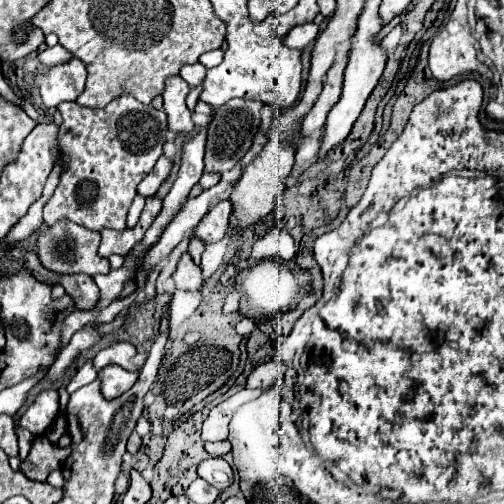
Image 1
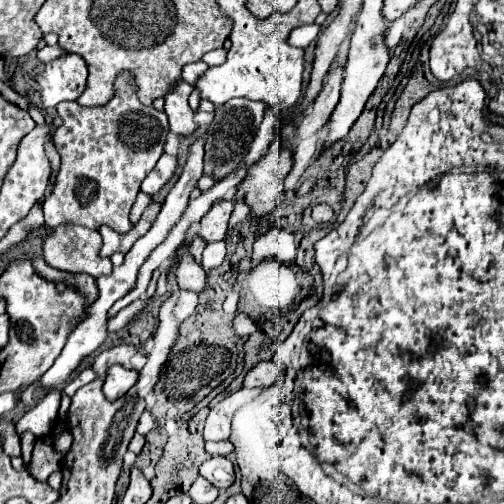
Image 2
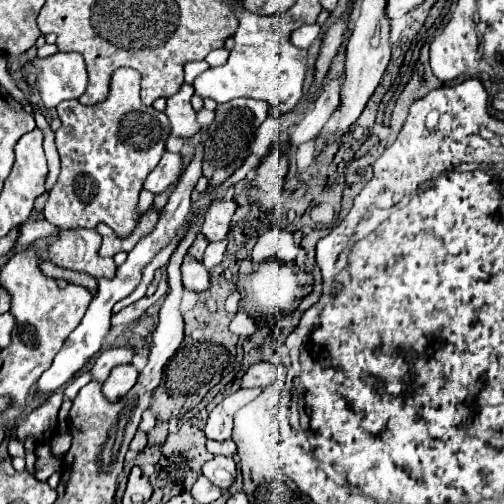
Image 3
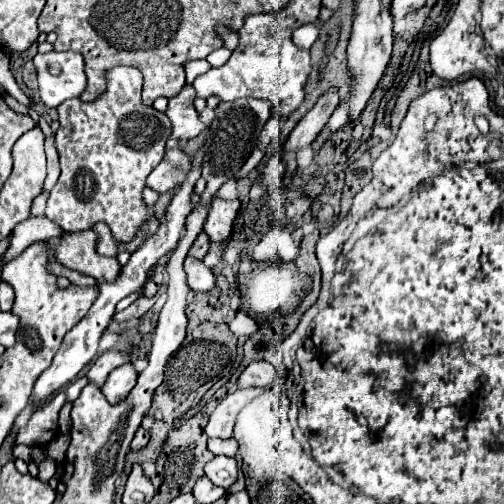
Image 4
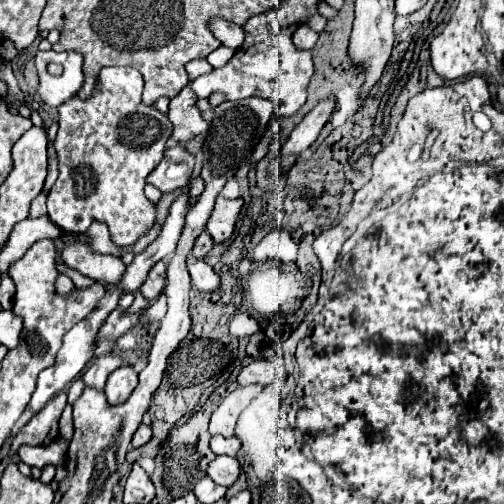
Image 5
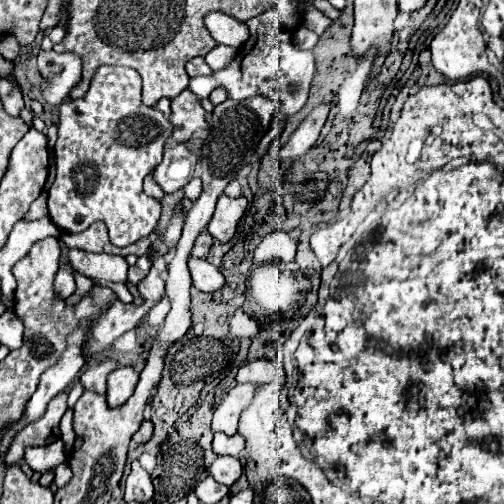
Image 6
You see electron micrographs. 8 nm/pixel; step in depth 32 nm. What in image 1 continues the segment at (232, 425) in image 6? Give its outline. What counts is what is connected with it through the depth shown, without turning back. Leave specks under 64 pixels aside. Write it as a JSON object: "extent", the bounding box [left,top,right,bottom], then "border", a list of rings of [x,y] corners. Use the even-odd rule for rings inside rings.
{"extent":[202,388,262,442],"border":[[[244,388],[240,392],[236,392],[234,396],[230,396],[228,400],[220,402],[218,406],[214,406],[208,414],[208,418],[204,420],[204,426],[202,426],[202,440],[210,440],[210,442],[216,442],[216,440],[226,440],[228,438],[228,424],[232,420],[232,414],[246,402],[258,398],[262,394],[262,390],[250,390],[250,388]]]}

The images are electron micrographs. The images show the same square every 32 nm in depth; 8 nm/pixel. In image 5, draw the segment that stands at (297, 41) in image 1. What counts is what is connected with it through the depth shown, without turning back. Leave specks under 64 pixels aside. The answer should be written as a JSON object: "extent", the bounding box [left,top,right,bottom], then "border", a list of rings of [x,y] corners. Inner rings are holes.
{"extent":[294,24,318,50],"border":[[[302,24],[302,26],[294,32],[294,44],[296,44],[300,50],[312,50],[314,44],[316,44],[316,40],[318,40],[318,34],[316,34],[310,26],[306,26],[306,24]]]}

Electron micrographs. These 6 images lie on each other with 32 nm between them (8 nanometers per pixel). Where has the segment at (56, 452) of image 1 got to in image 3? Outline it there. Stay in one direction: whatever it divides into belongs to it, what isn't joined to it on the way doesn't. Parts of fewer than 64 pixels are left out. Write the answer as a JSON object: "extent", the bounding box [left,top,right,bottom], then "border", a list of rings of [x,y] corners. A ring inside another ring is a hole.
{"extent":[36,442,60,482],"border":[[[48,442],[38,444],[36,446],[36,452],[38,452],[38,456],[36,456],[36,478],[42,480],[42,482],[46,482],[54,472],[58,472],[60,460],[50,454]]]}

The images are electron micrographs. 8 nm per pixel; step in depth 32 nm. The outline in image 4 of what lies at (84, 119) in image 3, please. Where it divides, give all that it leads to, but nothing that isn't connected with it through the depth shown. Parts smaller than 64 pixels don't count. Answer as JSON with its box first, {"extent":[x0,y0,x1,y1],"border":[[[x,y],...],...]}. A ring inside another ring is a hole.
{"extent":[46,66,172,244],"border":[[[116,66],[110,68],[104,78],[106,92],[100,94],[96,100],[66,100],[58,106],[60,128],[56,132],[56,148],[60,154],[62,174],[48,196],[46,216],[64,232],[80,232],[88,230],[96,222],[106,222],[112,230],[114,240],[120,244],[128,244],[134,240],[136,232],[154,216],[152,208],[144,204],[142,190],[146,186],[146,176],[156,168],[156,164],[160,164],[164,156],[164,144],[172,132],[172,126],[166,114],[142,104],[142,76],[136,68]]]}

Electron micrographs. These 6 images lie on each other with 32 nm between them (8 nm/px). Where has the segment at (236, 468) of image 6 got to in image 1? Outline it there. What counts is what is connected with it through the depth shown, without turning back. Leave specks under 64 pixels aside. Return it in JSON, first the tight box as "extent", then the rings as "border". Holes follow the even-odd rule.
{"extent":[198,458,234,490],"border":[[[208,458],[198,466],[198,476],[210,482],[214,488],[224,490],[234,482],[232,466],[224,458]]]}

